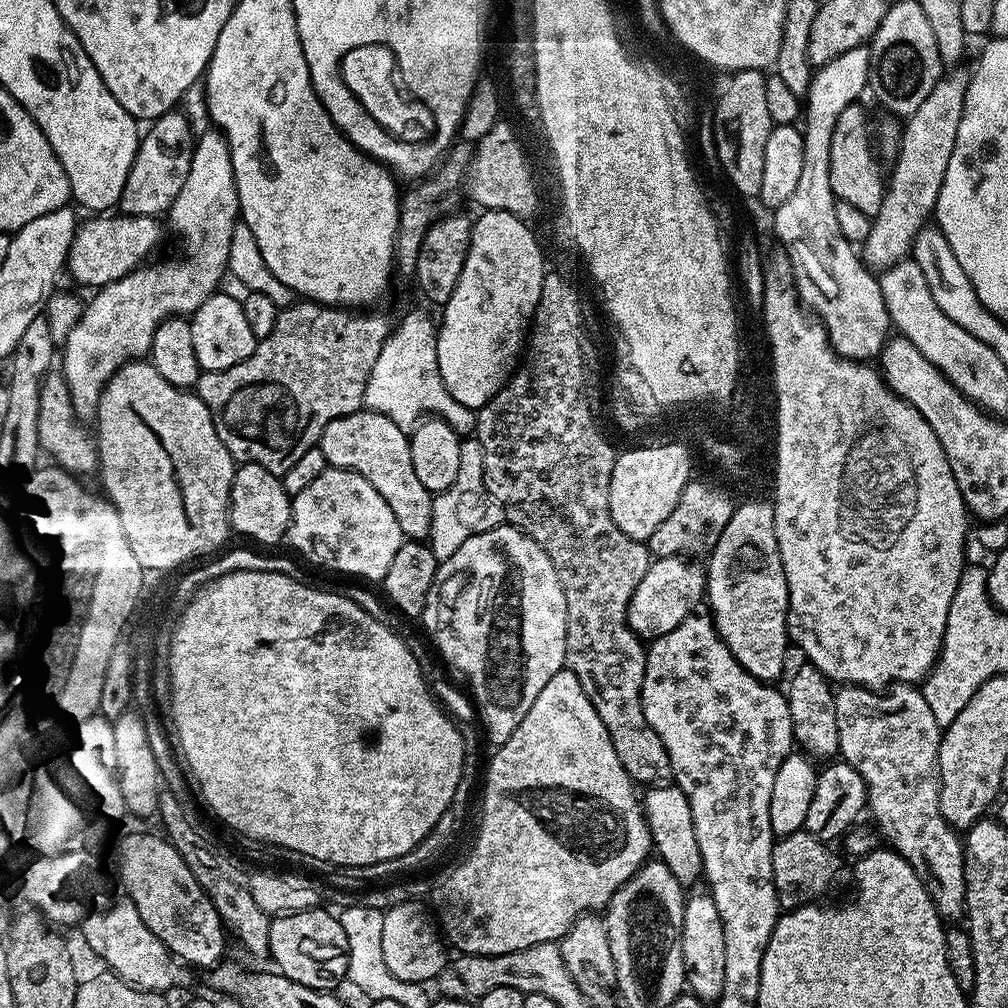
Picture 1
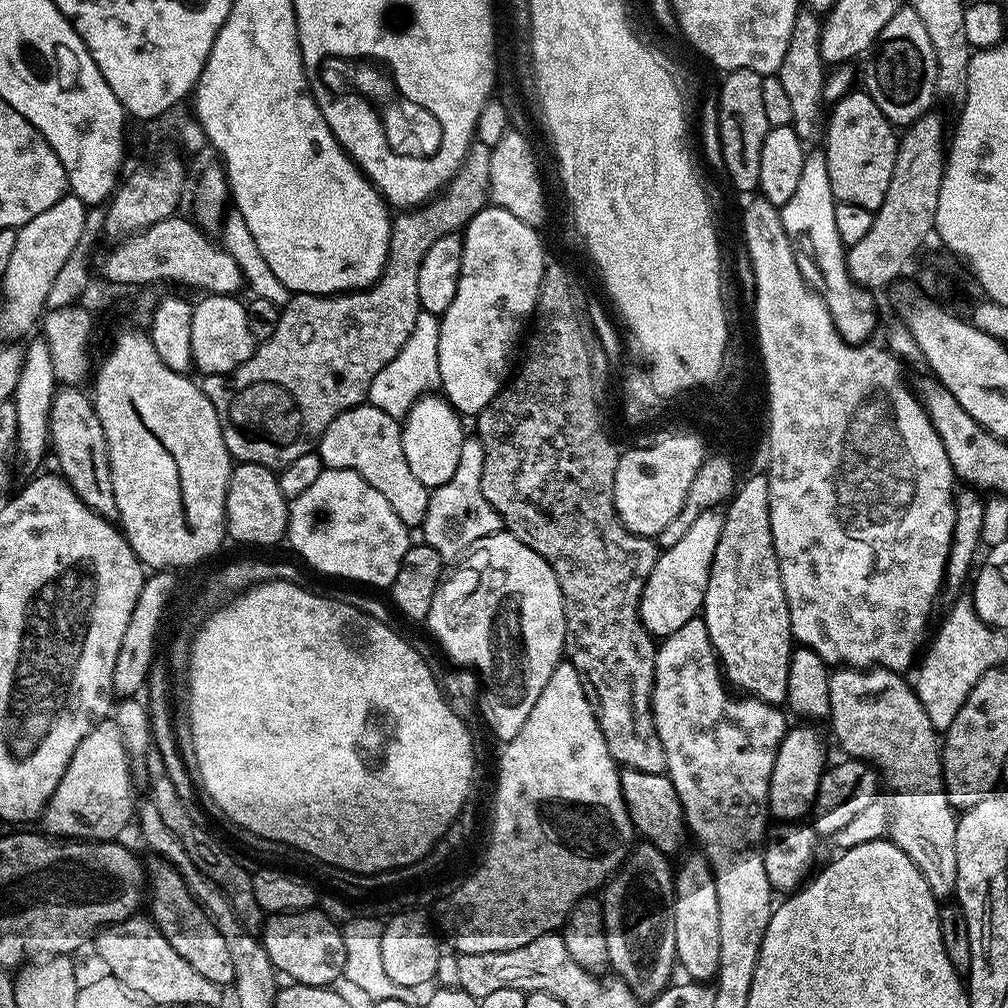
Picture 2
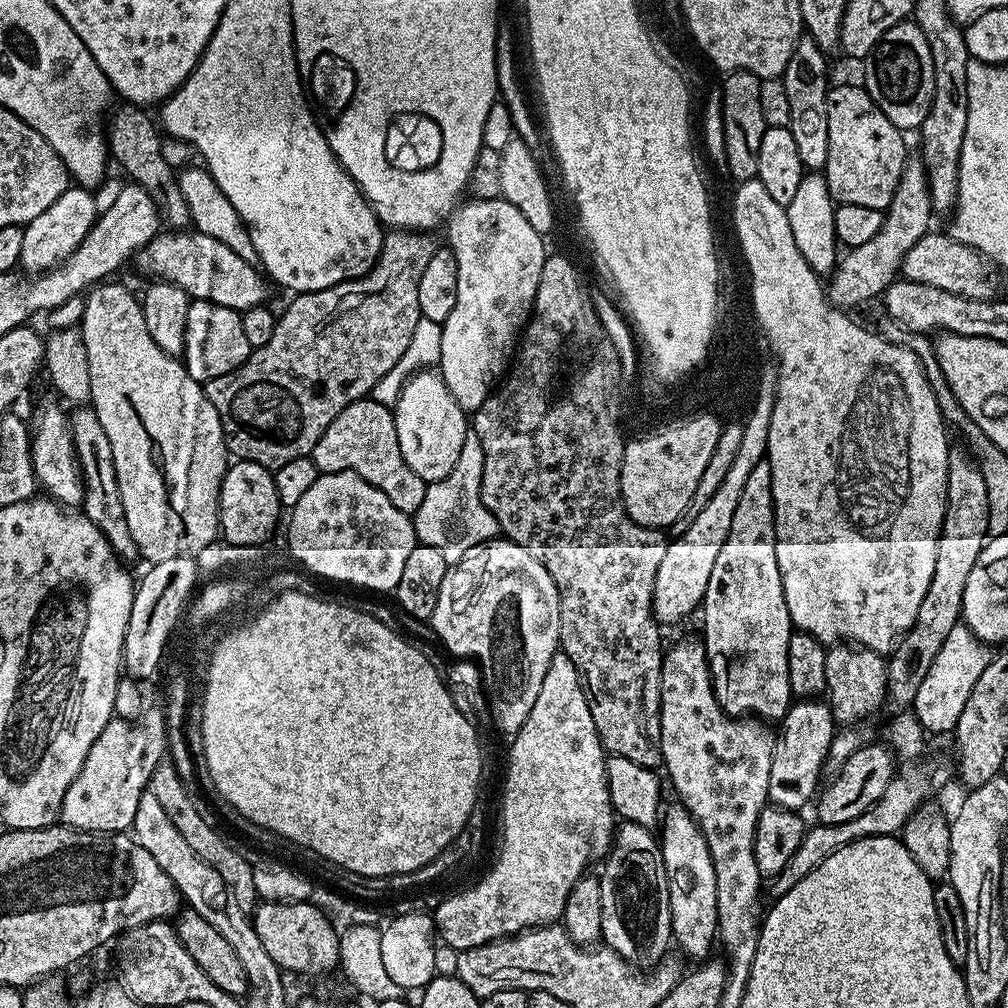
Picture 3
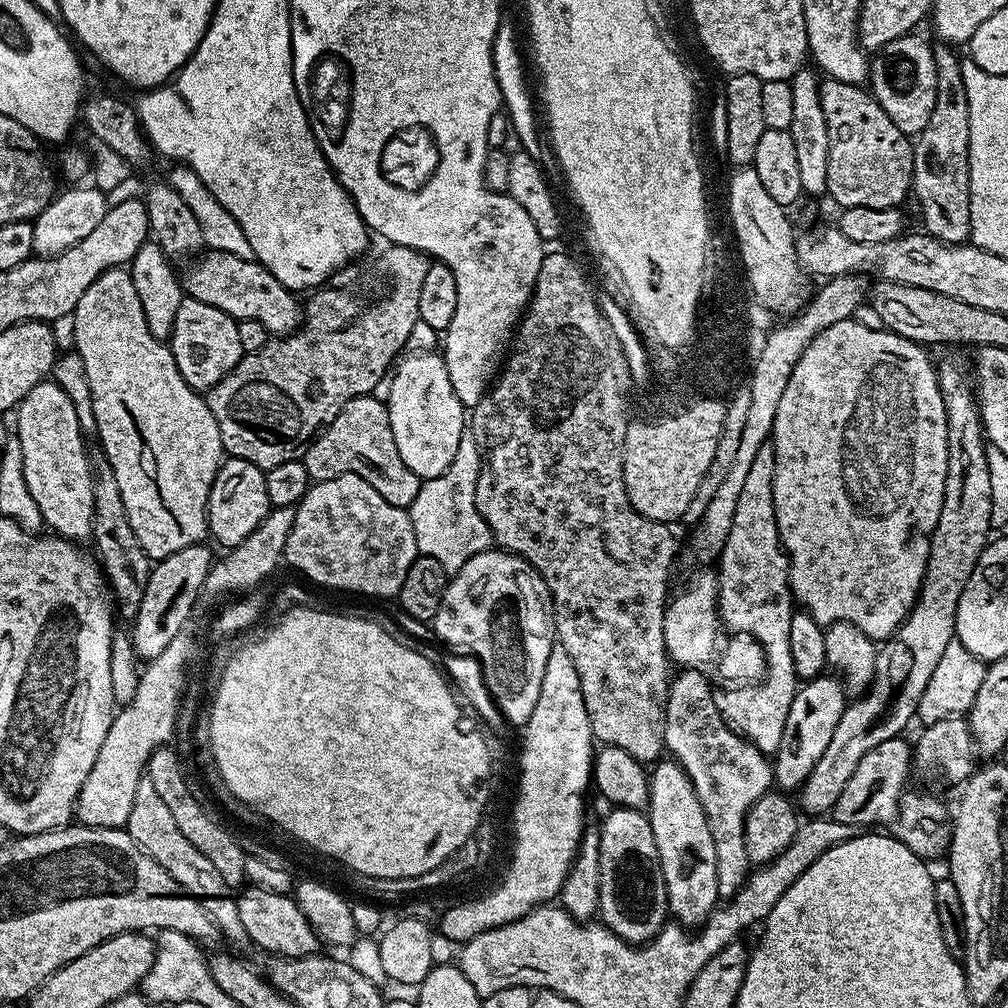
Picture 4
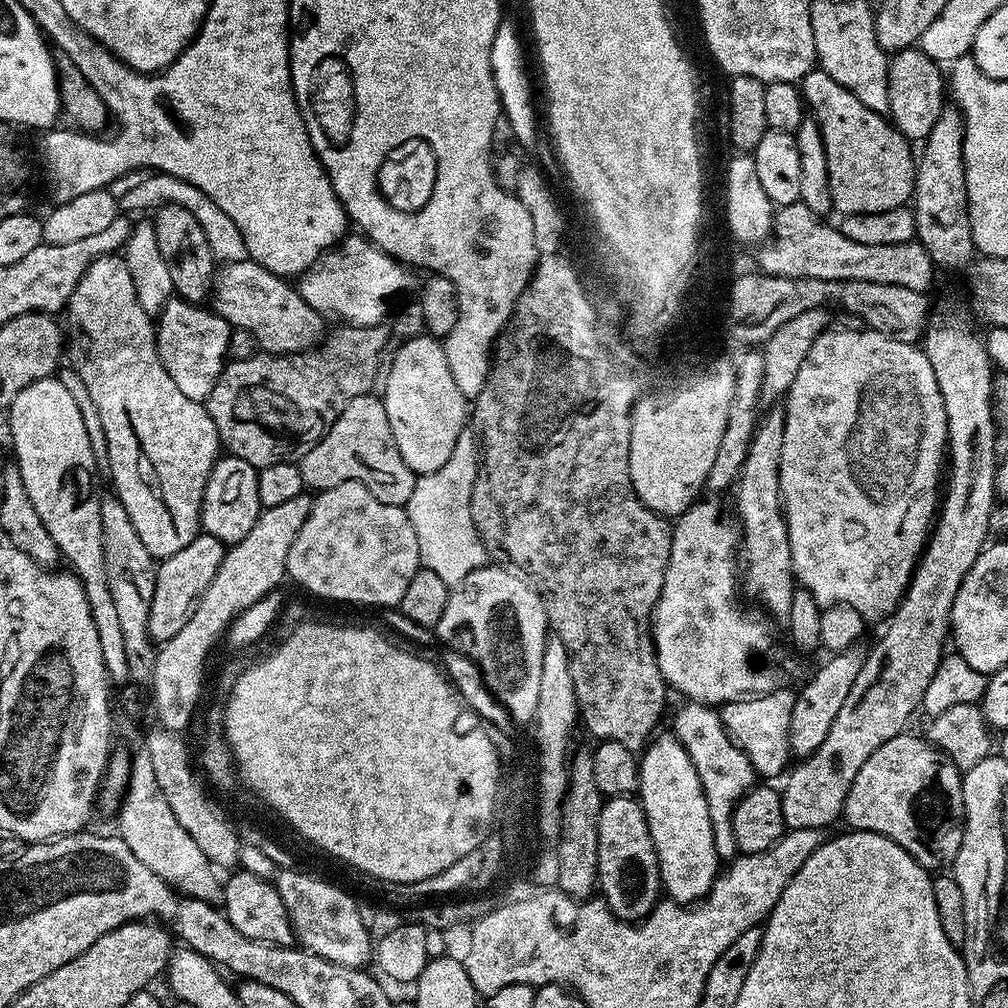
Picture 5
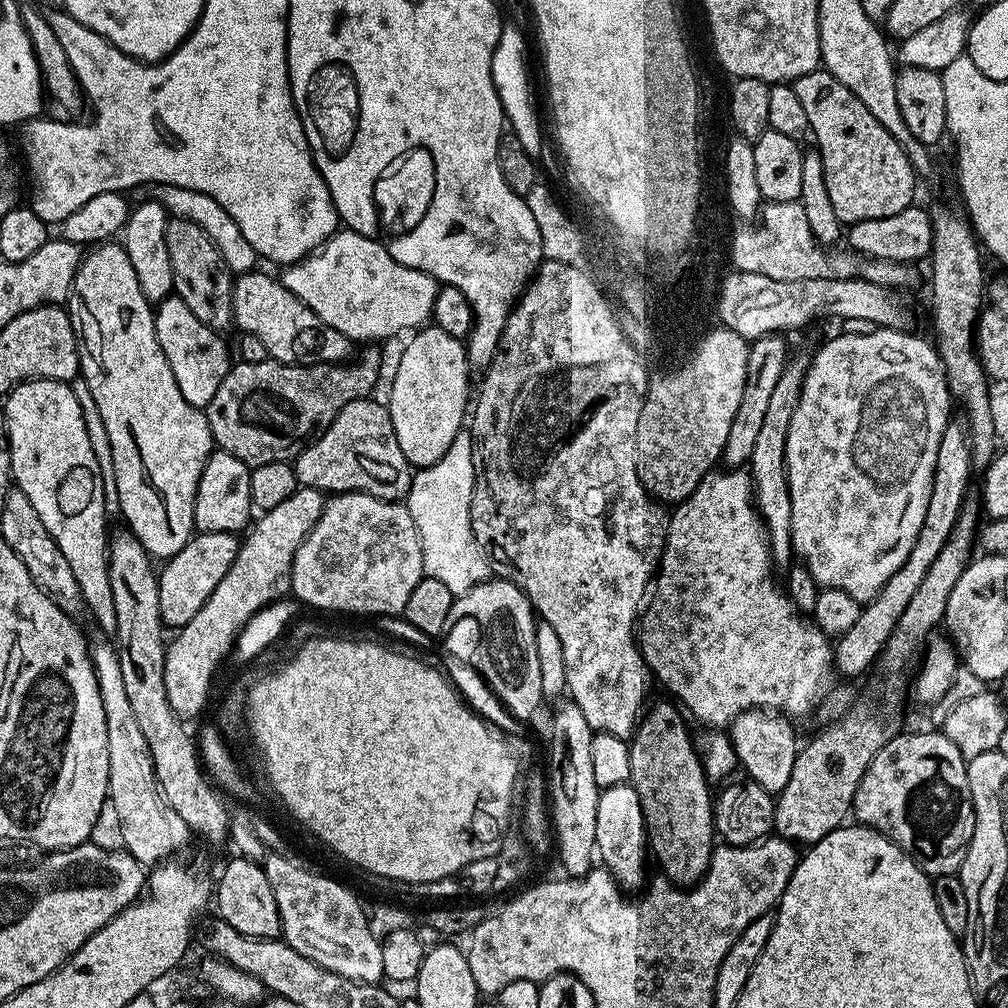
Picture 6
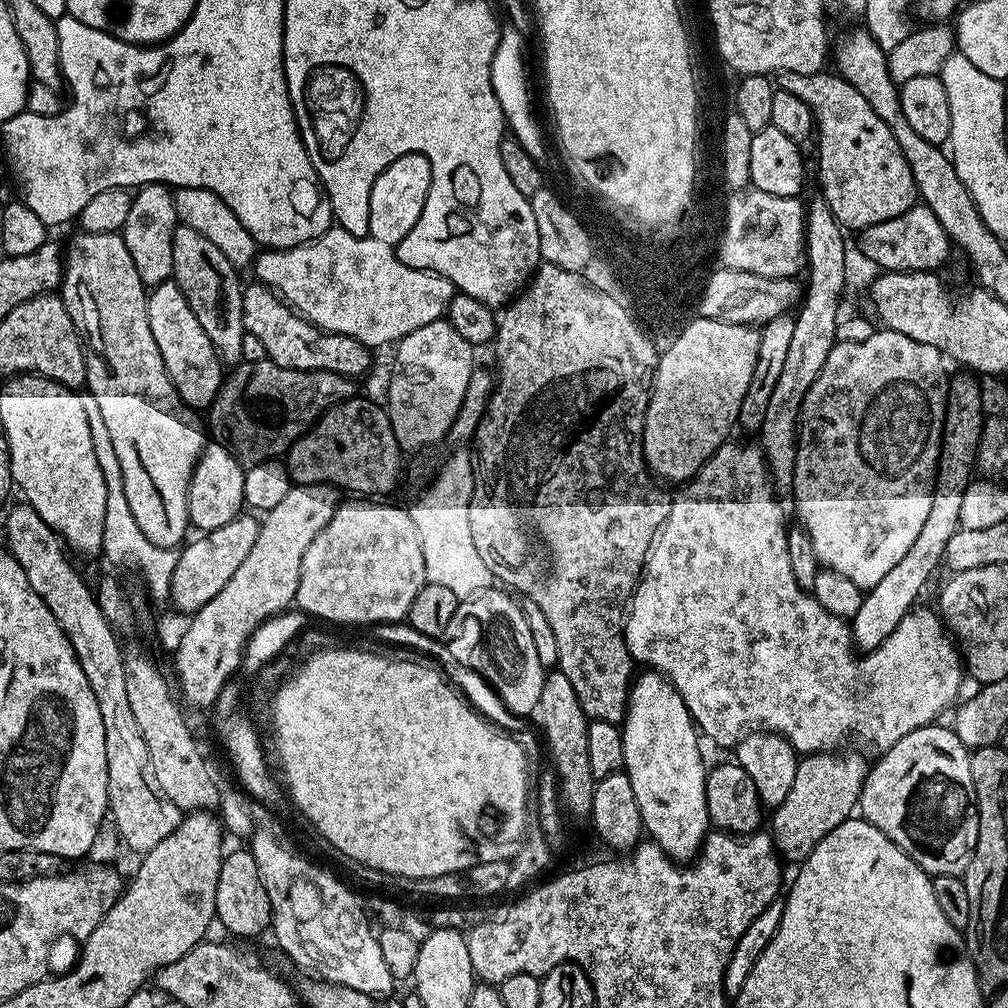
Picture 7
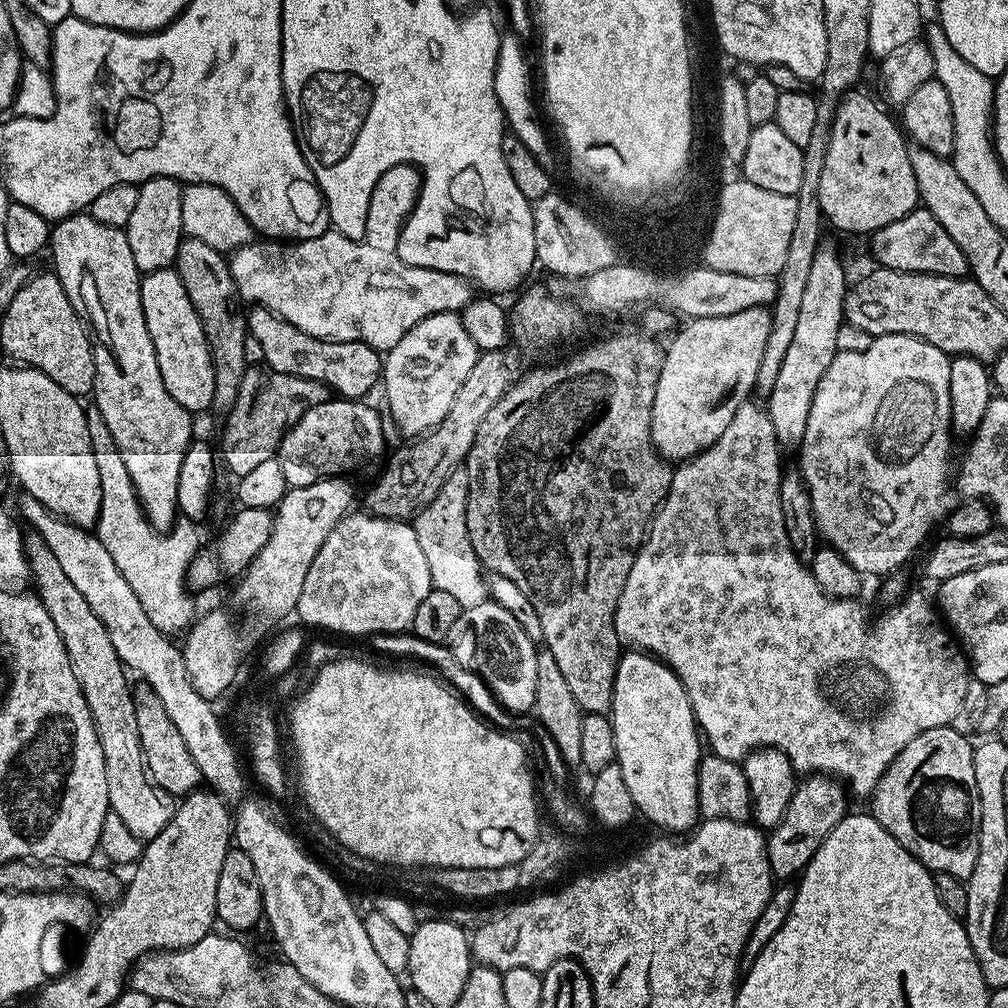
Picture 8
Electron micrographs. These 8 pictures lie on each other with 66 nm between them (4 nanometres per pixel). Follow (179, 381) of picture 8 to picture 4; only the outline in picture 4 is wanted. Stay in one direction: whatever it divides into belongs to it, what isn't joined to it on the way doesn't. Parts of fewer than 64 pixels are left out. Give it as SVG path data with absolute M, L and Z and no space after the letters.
M186 298L178 306L174 328L170 337L172 357L182 378L197 390L213 388L244 355L242 341L238 338L238 322L230 314L218 310L218 306L206 306L206 302Z

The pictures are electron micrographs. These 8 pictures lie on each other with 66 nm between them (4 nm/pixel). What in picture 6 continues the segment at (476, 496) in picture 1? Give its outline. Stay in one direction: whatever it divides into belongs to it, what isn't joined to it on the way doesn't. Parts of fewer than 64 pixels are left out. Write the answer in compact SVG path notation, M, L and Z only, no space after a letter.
M462 430L450 442L450 450L425 468L417 468L412 473L412 485L406 497L406 507L410 518L414 518L414 526L418 530L418 538L422 542L422 558L424 574L430 578L438 578L452 591L453 597L462 596L474 586L489 579L493 575L492 565L484 557L484 551L474 538L474 530L470 522L470 502L476 481L476 450L472 443L472 433Z

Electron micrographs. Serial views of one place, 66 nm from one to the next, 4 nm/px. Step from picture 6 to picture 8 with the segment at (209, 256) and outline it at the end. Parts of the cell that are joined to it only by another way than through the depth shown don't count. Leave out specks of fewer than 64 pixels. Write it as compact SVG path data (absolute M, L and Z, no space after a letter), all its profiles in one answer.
M185 238L178 246L174 267L178 278L182 278L182 286L186 286L186 295L190 297L198 314L198 322L202 322L202 330L206 334L206 346L214 366L211 411L217 412L220 418L227 417L234 406L234 398L238 398L238 386L242 386L242 378L250 367L246 362L248 318L245 305L236 294L229 257L214 250L214 246L206 246L206 242L198 242L198 238Z

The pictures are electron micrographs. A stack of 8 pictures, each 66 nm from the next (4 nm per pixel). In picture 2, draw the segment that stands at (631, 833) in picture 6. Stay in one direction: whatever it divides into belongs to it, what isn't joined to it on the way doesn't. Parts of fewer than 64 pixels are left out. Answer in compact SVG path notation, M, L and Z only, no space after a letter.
M637 843L603 889L608 963L640 1002L662 994L673 983L672 971L675 973L678 968L674 946L674 868L668 864L669 857L655 846Z

